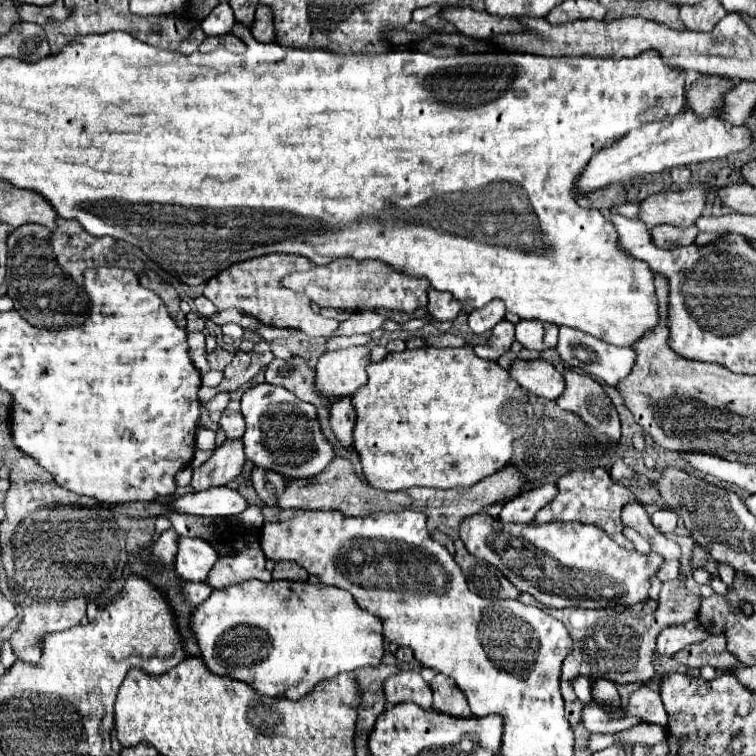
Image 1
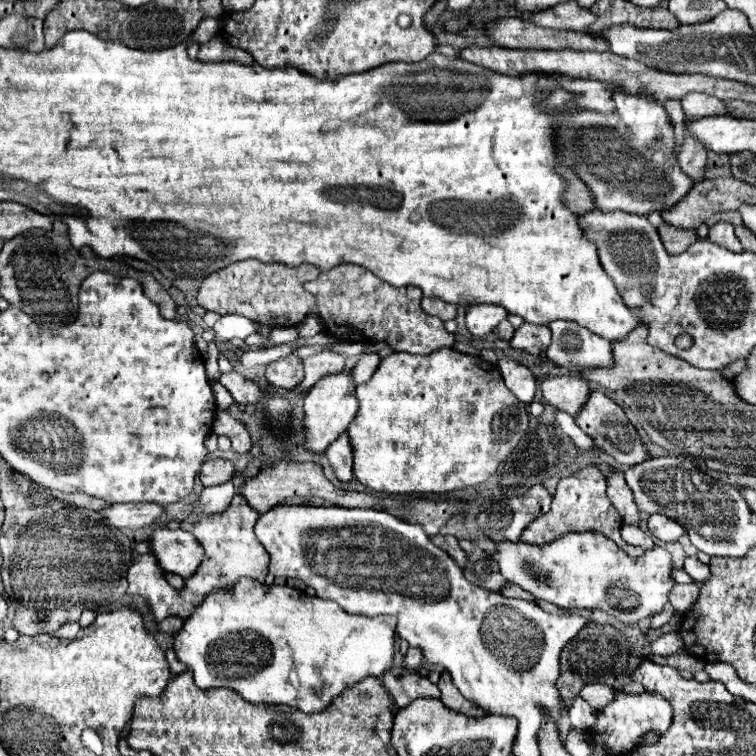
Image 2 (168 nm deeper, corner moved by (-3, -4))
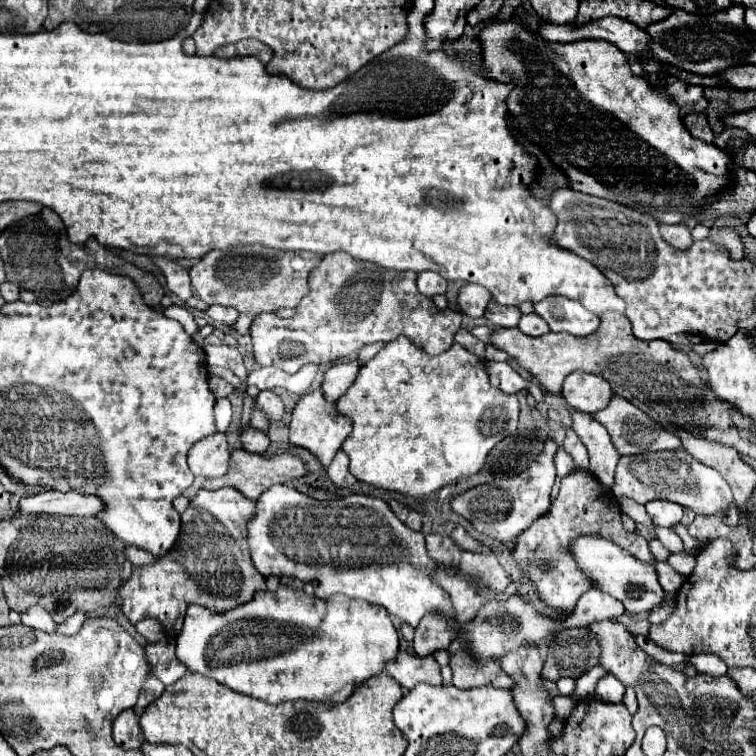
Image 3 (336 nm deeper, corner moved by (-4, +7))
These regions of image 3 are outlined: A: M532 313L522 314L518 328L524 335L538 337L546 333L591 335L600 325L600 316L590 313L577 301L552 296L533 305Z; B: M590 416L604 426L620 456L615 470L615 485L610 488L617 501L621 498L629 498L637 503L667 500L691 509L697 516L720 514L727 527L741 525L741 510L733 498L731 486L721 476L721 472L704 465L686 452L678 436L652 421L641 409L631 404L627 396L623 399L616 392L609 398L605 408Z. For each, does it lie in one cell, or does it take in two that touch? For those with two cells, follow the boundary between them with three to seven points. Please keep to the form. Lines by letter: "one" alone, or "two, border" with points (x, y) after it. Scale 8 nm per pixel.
A: two, border (533, 312), (545, 322), (550, 331)
B: two, border (681, 448), (650, 451), (620, 456)

